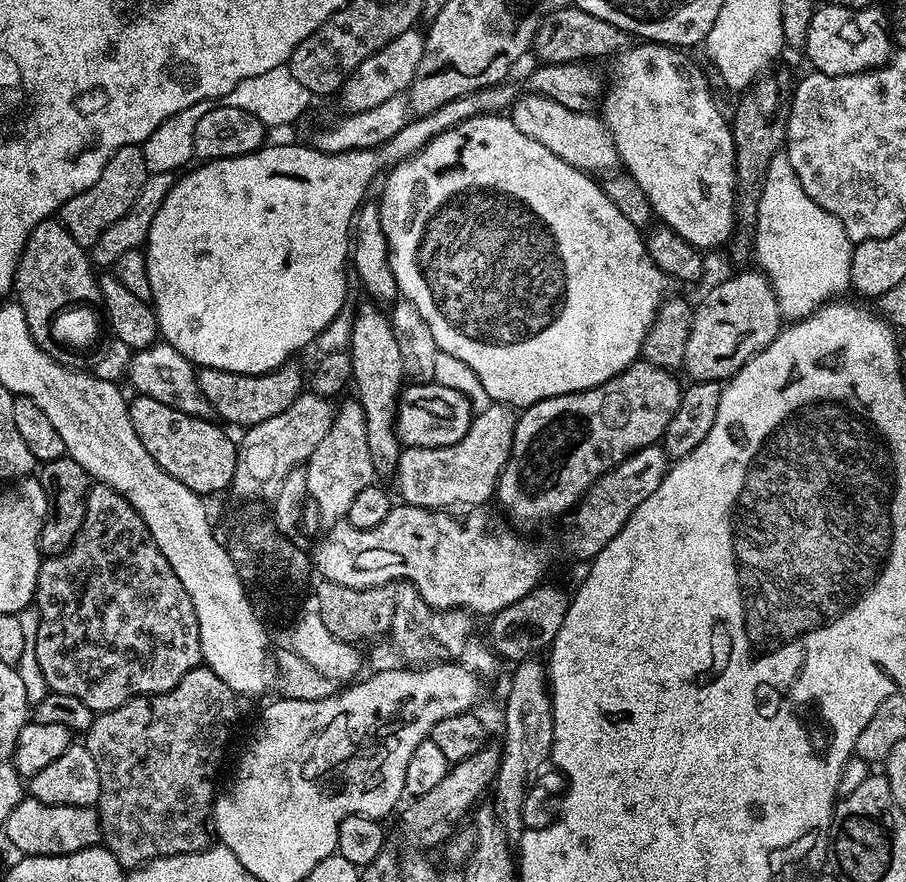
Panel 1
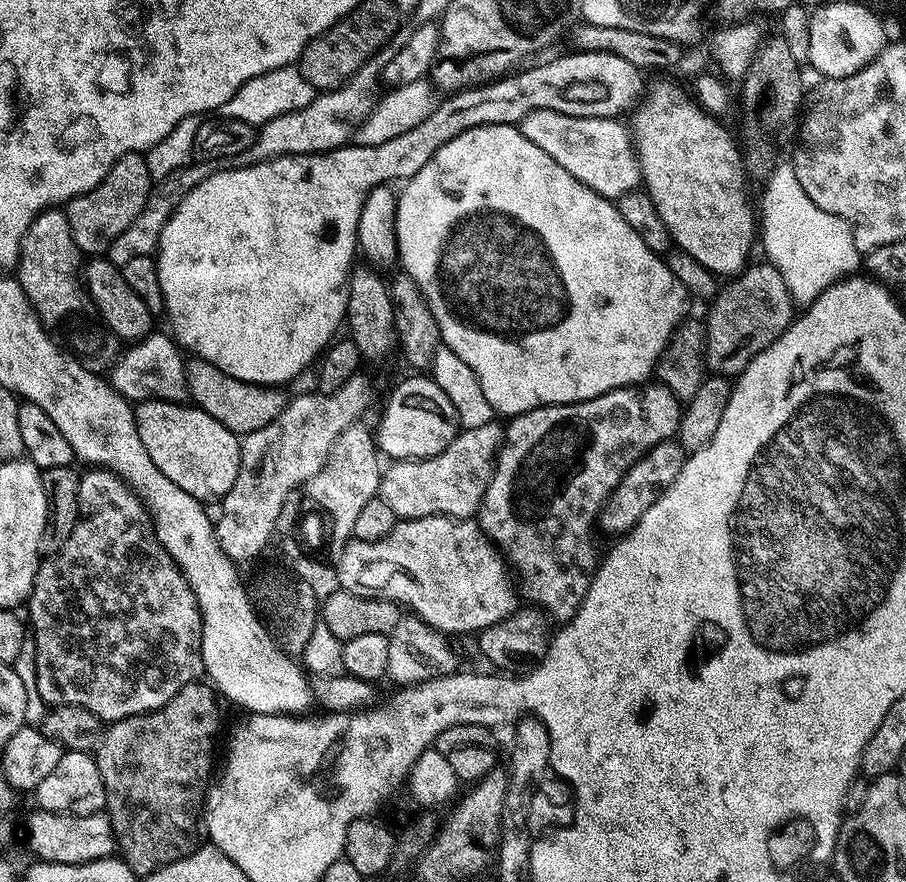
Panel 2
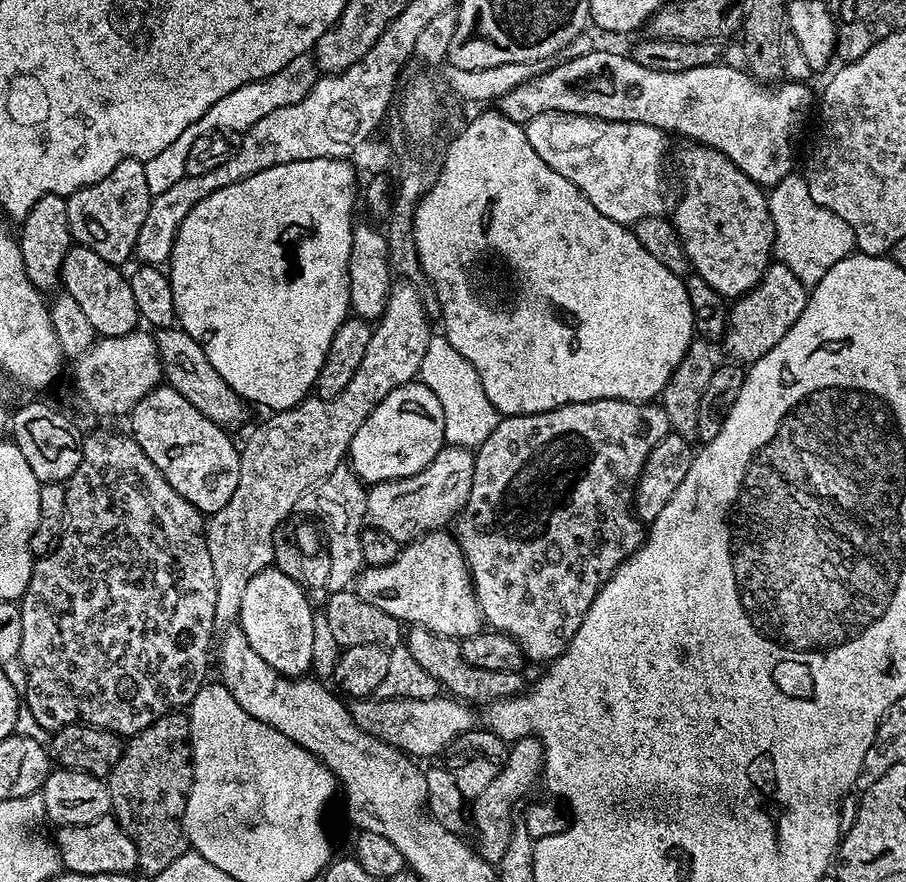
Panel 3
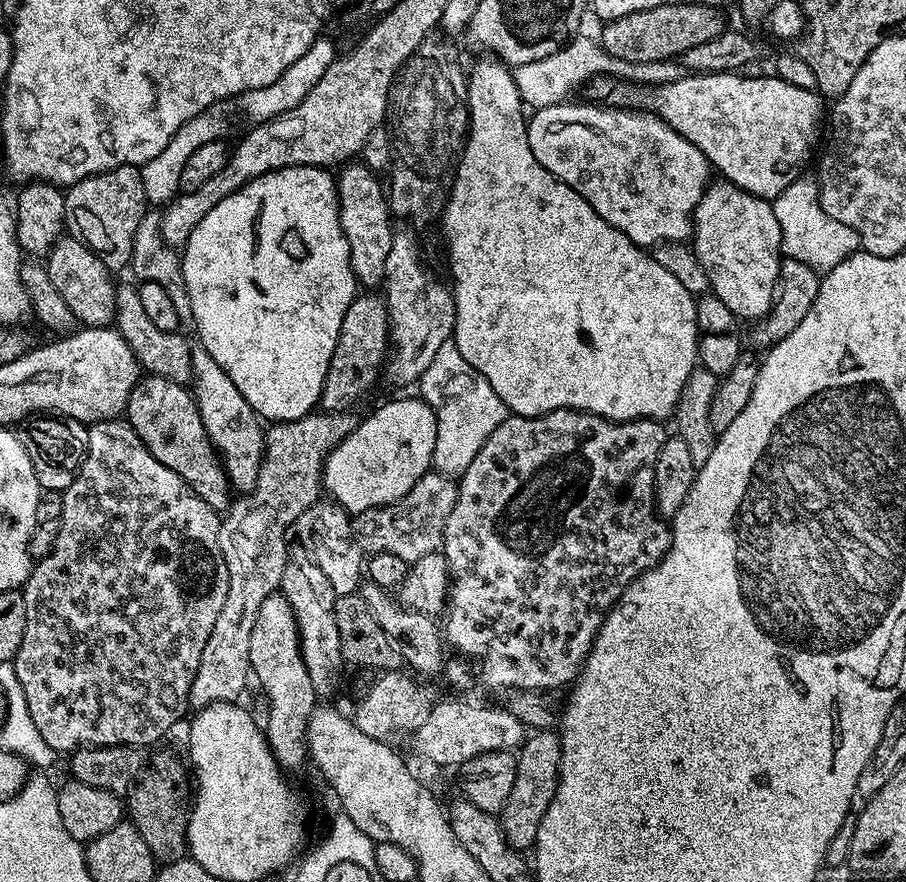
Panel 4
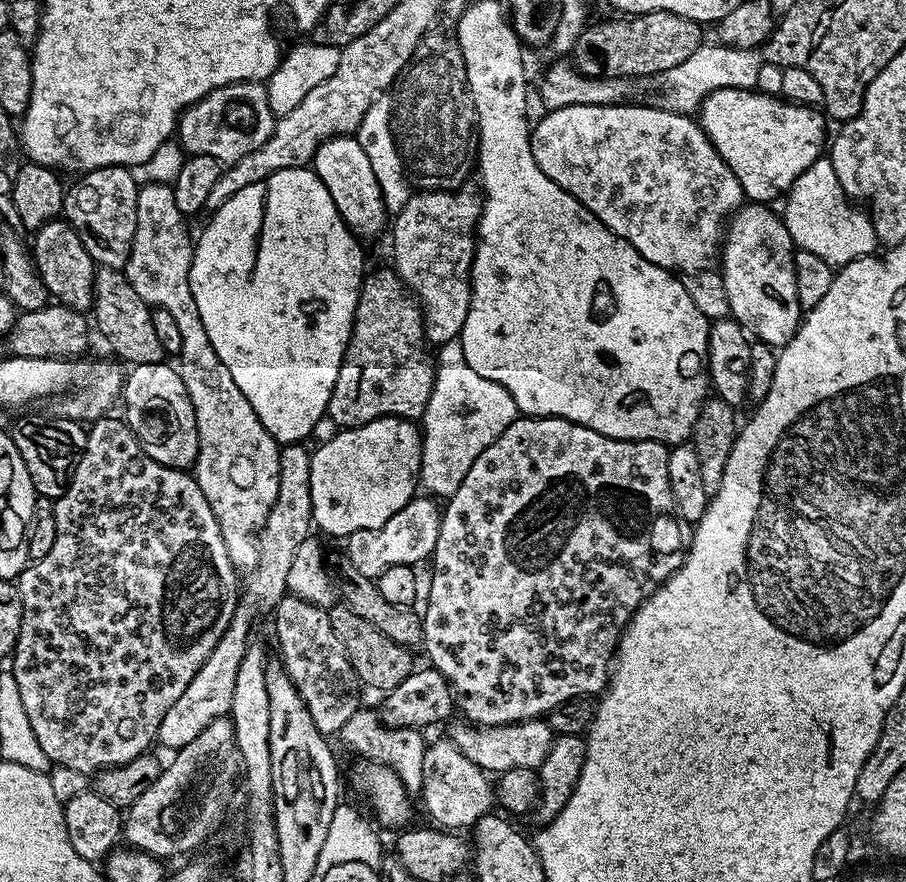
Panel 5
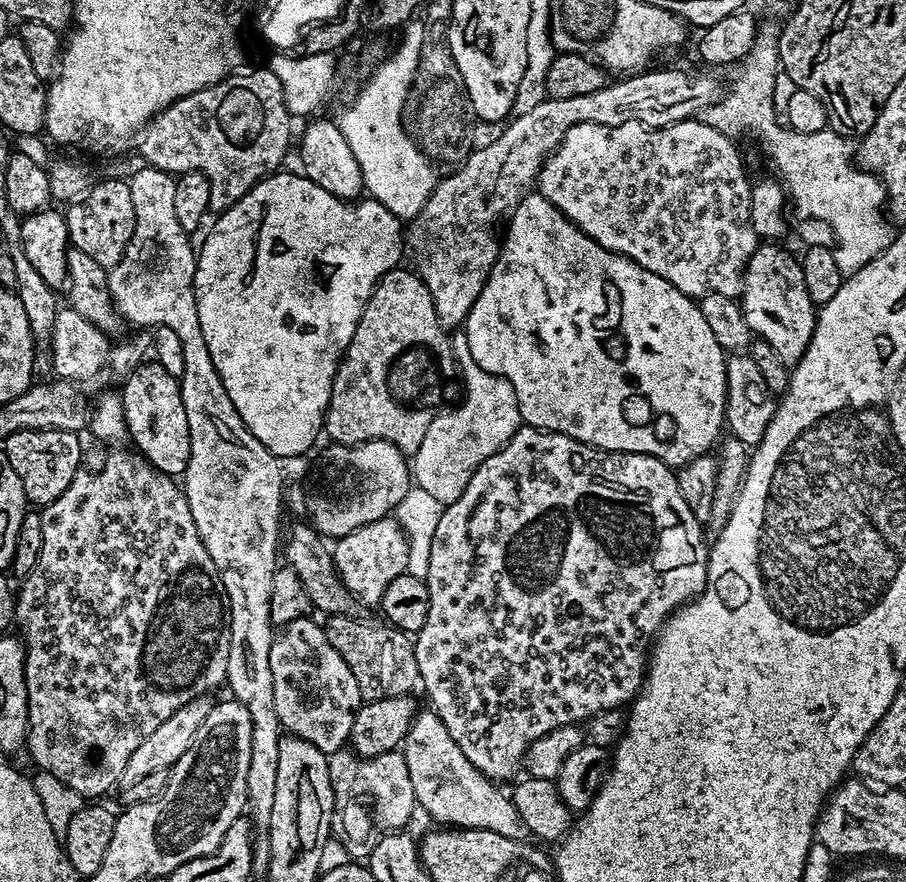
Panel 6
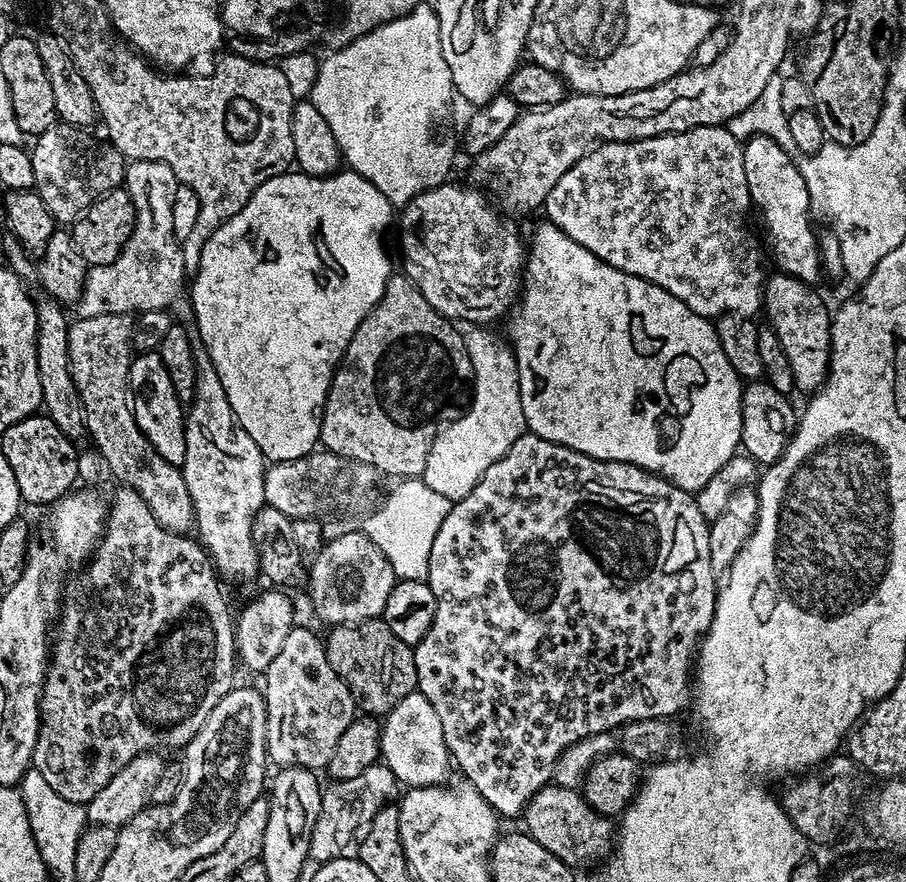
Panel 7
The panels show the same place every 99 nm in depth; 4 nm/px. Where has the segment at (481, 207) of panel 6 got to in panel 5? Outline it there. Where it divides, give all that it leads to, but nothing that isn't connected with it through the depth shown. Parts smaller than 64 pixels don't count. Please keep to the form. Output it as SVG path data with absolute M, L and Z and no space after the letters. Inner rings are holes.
M473 188L413 191L406 206L395 213L390 224L391 267L396 269L405 289L418 301L424 317L424 338L432 346L457 339L470 308L476 224L480 220L482 203L481 193Z

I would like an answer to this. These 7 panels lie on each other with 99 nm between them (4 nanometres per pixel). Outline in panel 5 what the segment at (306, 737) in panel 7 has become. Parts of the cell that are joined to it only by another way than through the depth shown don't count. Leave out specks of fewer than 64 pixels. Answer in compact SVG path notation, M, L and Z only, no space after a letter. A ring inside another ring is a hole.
M285 594L276 603L275 616L276 644L280 647L278 660L284 673L297 688L318 730L323 734L338 734L361 707L362 701L356 695L362 692L362 685L350 666L350 658L346 658L342 642L334 634L334 626L330 626L328 609Z

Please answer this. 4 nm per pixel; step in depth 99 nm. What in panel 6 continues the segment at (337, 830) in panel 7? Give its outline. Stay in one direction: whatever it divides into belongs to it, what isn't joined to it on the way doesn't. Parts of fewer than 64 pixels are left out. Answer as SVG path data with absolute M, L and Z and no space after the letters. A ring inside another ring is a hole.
M341 750L328 756L328 764L333 788L335 827L340 827L339 835L346 841L349 857L366 858L372 853L373 841L389 832L403 829L412 811L417 811L406 758L400 750L374 757L359 756L352 750Z

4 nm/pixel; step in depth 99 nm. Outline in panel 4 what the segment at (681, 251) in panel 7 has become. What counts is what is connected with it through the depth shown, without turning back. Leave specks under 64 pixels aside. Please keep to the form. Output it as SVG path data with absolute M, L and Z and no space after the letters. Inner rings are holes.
M565 102L554 106L546 106L545 108L535 109L531 113L530 119L527 121L528 141L530 142L530 150L534 150L534 158L538 162L542 162L542 166L546 166L546 170L550 170L550 174L554 174L559 180L566 182L566 186L570 186L575 192L582 194L582 198L586 198L586 202L590 202L592 209L609 226L622 230L622 234L626 234L626 238L630 238L634 243L641 246L655 246L665 242L687 241L692 234L692 216L696 213L698 202L710 183L708 175L713 175L714 172L712 165L709 164L706 158L706 154L702 154L702 150L698 150L698 146L694 146L694 142L686 142L686 138L682 138L682 134L678 134L678 130L674 130L666 122L662 122L657 116L652 115L651 112L601 106L596 102L587 102L588 104L572 103Z

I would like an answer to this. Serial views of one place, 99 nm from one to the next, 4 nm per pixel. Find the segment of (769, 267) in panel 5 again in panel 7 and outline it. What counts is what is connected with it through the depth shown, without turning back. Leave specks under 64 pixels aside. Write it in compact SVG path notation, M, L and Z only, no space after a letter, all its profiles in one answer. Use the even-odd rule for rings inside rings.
M787 274L769 275L764 286L763 311L768 311L770 326L778 334L778 342L782 342L782 350L786 350L786 358L790 358L790 370L794 370L795 391L811 394L820 391L828 378L828 363L832 357L832 316L830 308L824 305L824 300L815 291L815 287L801 282L798 278Z

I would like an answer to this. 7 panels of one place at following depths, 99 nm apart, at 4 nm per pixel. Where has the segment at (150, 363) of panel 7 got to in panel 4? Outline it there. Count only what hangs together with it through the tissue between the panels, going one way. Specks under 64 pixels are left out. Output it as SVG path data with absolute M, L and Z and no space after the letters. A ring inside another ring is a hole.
M145 375L136 381L130 394L126 419L138 438L142 438L150 454L154 454L154 458L158 458L162 466L170 466L174 474L181 476L194 490L194 494L202 498L202 502L217 510L229 507L228 476L202 426L193 393L185 385L175 384L161 376Z

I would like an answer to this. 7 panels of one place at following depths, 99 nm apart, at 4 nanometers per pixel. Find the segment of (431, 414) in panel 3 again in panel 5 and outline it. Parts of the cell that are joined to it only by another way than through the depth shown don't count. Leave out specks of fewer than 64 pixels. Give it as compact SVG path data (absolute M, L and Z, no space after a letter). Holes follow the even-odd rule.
M383 416L335 434L317 452L311 453L312 524L326 535L340 538L358 530L386 526L402 506L412 501L417 491L421 429L413 421Z

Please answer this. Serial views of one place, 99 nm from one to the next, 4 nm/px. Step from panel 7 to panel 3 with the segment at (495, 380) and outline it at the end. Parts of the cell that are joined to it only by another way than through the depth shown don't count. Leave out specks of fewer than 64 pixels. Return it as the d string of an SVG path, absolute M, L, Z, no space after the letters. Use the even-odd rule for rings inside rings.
M433 335L430 346L426 348L426 358L422 358L418 380L434 390L434 394L438 394L438 402L442 402L442 414L446 418L445 445L476 450L486 442L486 438L490 438L490 434L494 434L502 419L501 414L490 398L486 398L478 370L474 370L469 360L462 358L462 354L450 346L447 336Z

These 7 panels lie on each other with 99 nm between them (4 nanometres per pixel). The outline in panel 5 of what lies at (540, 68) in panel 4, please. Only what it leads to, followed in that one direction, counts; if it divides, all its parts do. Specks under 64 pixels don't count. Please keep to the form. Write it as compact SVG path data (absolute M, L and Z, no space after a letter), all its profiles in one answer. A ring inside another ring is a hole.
M701 44L698 50L694 50L694 54L690 54L690 58L686 58L686 62L674 66L674 70L662 70L662 74L641 76L639 79L623 76L584 76L577 72L571 63L552 64L540 80L540 100L545 104L545 109L551 110L575 104L623 104L640 97L643 103L654 108L692 114L703 104L705 96L719 88L755 89L762 65L761 53L756 50L747 52L741 48L725 48L713 44Z

